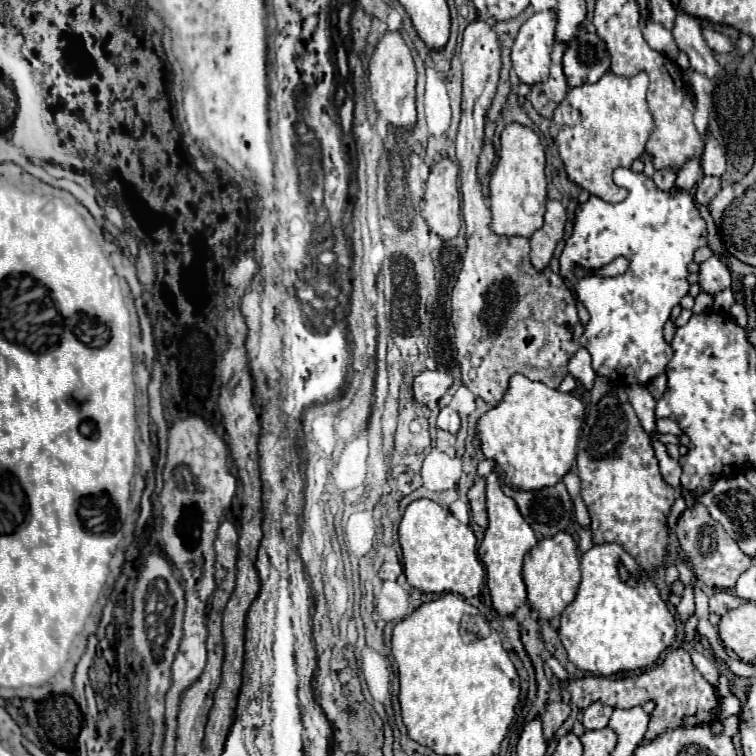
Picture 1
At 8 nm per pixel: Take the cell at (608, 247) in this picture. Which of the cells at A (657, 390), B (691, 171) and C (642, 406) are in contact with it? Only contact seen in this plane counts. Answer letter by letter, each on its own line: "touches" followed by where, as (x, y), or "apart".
A: touches (654, 377)
B: touches (683, 189)
C: touches (635, 384)

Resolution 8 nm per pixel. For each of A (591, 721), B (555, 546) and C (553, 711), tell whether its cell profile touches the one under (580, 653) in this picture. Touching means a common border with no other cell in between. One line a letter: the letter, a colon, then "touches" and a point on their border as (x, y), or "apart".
A: apart
B: touches (576, 589)
C: apart

